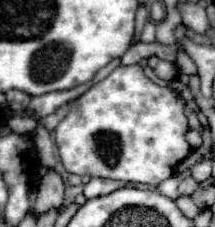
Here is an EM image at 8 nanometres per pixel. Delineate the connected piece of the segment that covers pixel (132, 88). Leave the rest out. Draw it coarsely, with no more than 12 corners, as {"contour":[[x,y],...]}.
{"contour":[[119,65],[55,129],[67,173],[157,187],[185,99]]}

